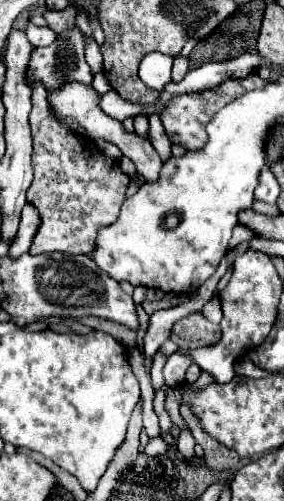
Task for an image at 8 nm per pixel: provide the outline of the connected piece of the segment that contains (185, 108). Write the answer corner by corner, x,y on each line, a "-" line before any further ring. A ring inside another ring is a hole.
251,74
243,80
227,80
227,84
219,84
217,88
211,88
211,90
203,90
195,96
195,92
191,94
179,94
179,96
173,96
167,106
163,108
163,114
161,114
161,122
163,122
163,128
169,136
169,140
173,144
181,144
185,146
187,150
199,150
203,148
203,144
207,142
207,134
205,134
205,124
207,120
211,120
211,116
227,102
235,100
235,96
241,96
243,92
247,90
257,90
257,88
263,88
267,84
267,80
261,80
257,74

